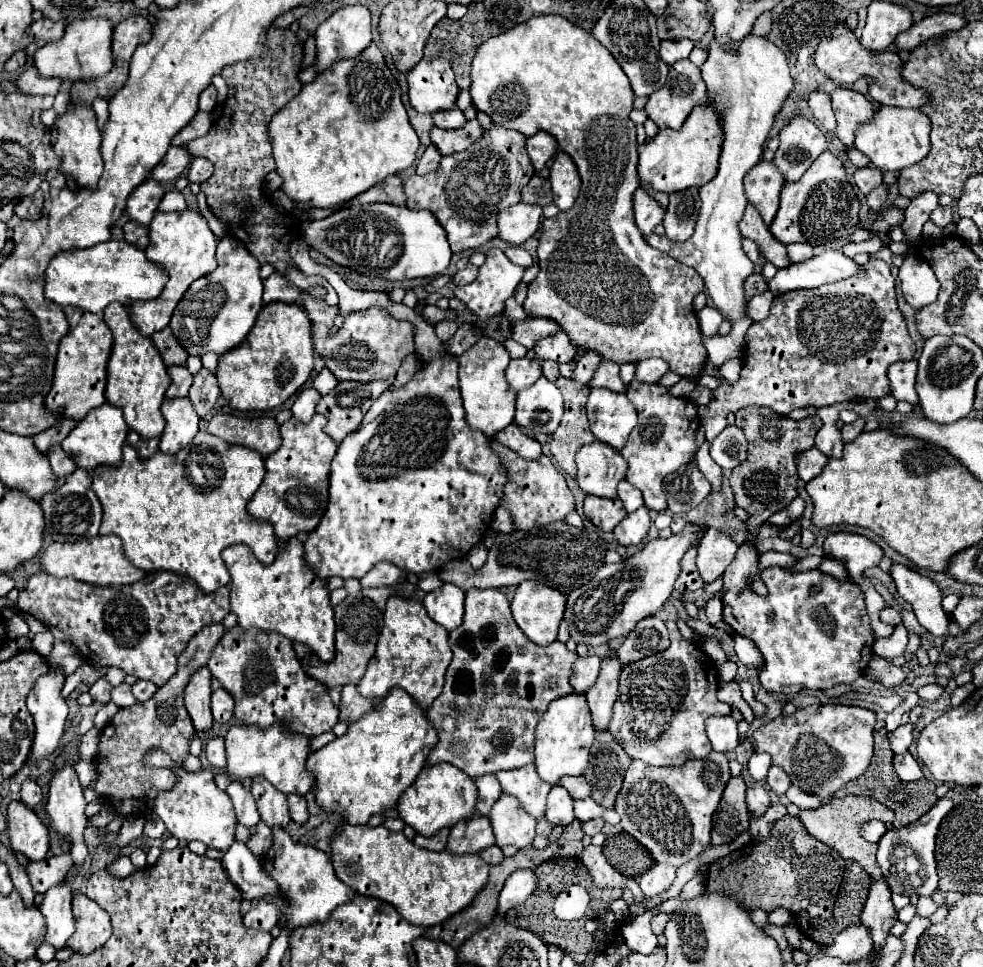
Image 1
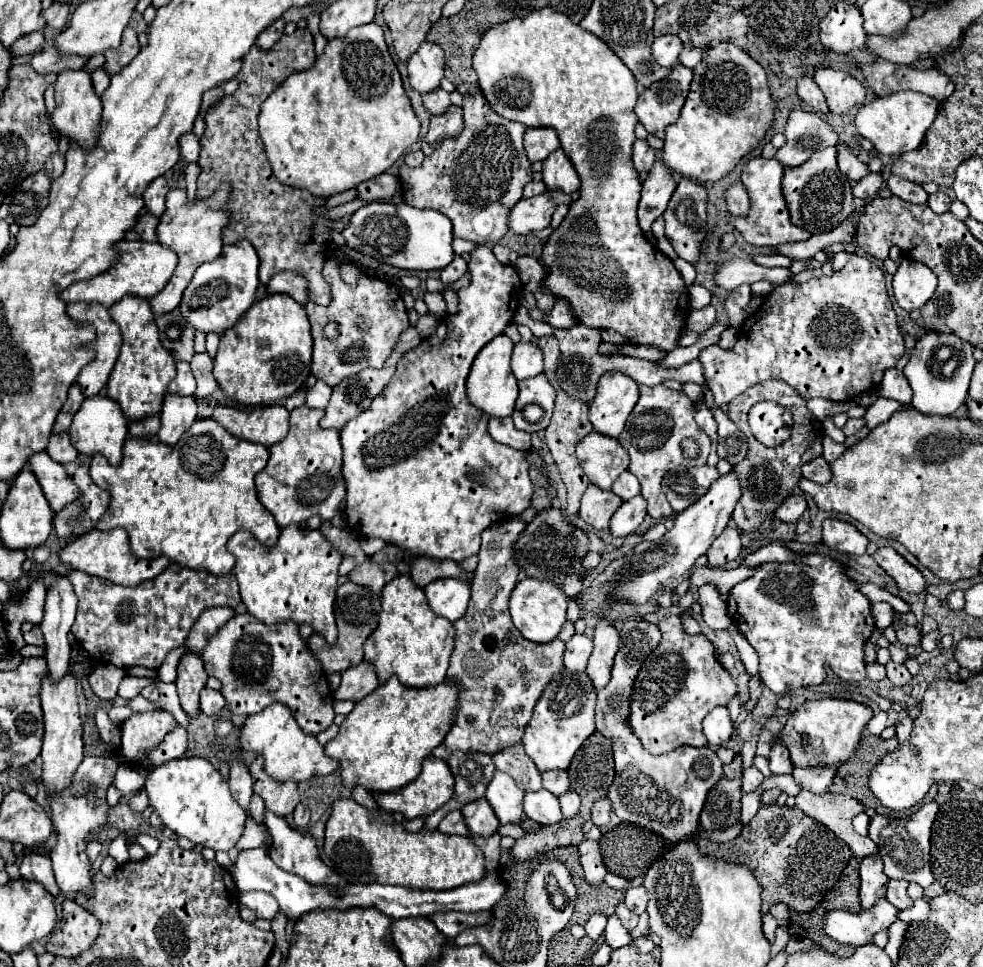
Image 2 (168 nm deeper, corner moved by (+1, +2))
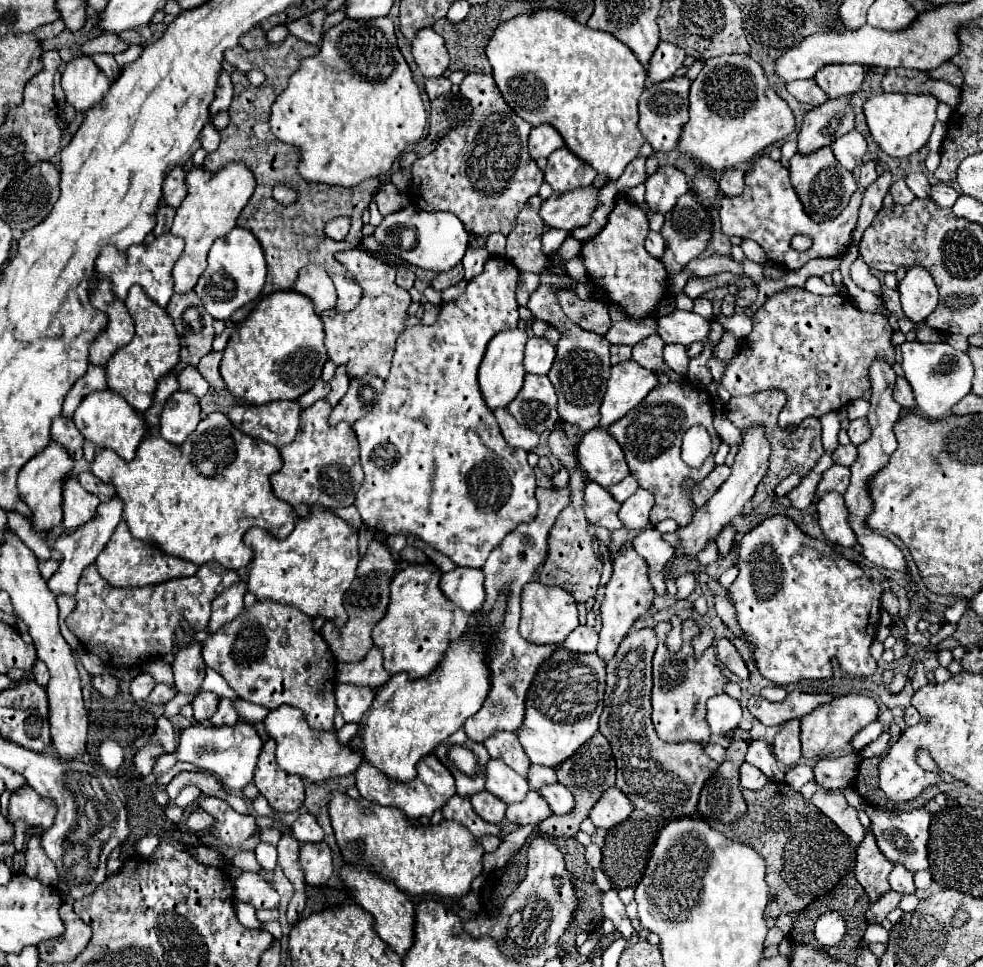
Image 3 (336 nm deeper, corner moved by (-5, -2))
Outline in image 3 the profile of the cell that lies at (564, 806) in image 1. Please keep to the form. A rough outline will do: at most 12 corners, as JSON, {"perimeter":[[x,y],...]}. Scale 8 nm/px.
{"perimeter":[[537,791],[507,807],[505,817],[529,825],[551,817]]}

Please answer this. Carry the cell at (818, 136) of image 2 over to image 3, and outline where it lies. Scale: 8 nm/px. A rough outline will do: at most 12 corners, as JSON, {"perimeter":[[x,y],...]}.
{"perimeter":[[851,95],[813,107],[799,131],[799,153],[831,145],[853,129]]}

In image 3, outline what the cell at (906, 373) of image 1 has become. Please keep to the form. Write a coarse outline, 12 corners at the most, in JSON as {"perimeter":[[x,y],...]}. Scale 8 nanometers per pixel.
{"perimeter":[[897,377],[895,383],[895,401],[913,409],[915,395],[903,377]]}

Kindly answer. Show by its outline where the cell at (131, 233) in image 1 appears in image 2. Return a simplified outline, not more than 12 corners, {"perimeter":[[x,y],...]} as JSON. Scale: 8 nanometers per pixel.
{"perimeter":[[145,213],[135,231],[143,241],[155,241],[157,217]]}

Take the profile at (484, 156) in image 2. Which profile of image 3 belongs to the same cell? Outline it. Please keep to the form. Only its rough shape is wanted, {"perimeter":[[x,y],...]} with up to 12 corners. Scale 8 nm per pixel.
{"perimeter":[[491,73],[407,195],[471,235],[509,235],[543,171]]}

